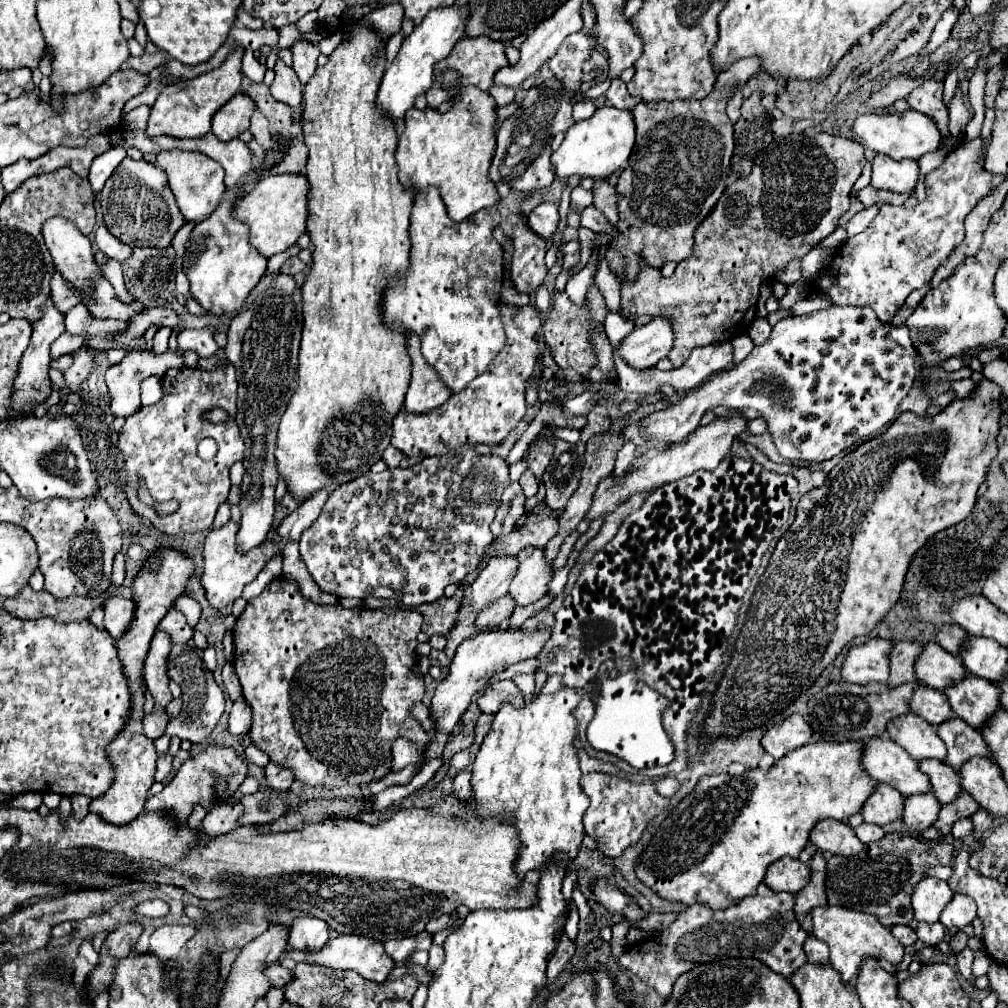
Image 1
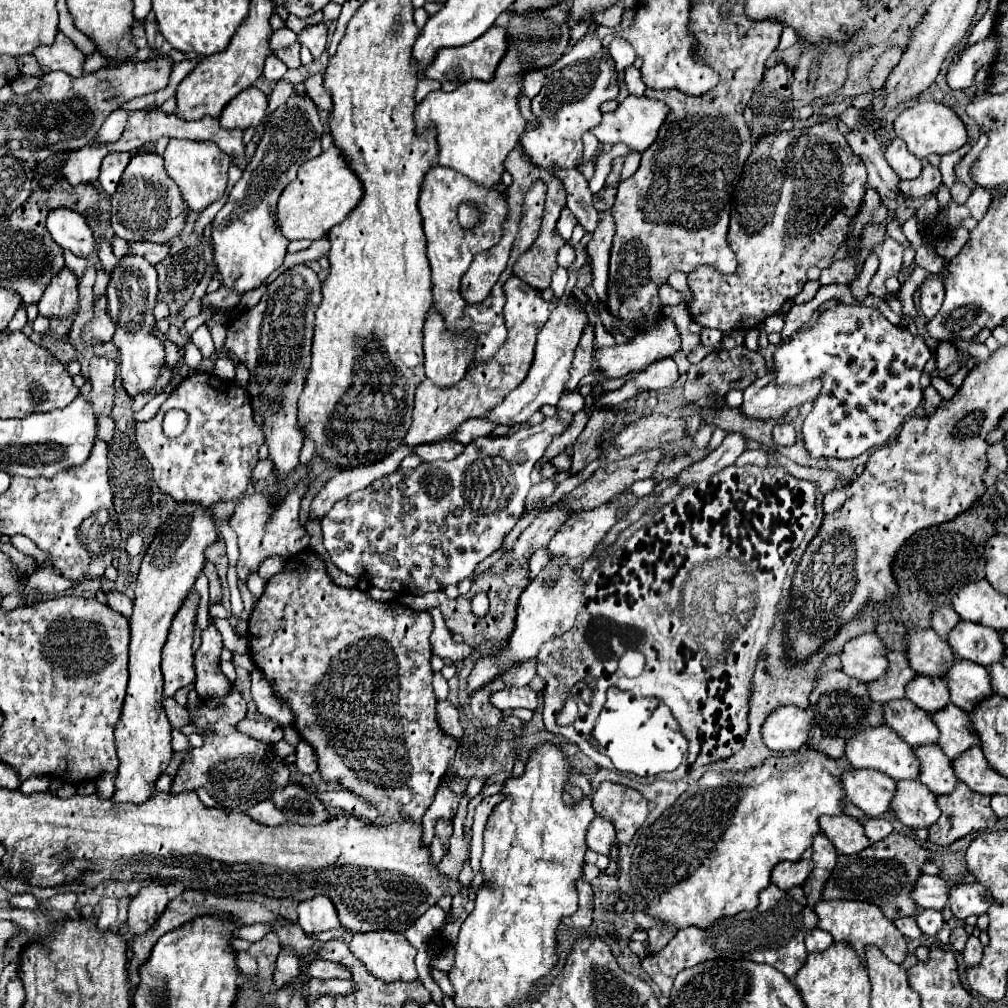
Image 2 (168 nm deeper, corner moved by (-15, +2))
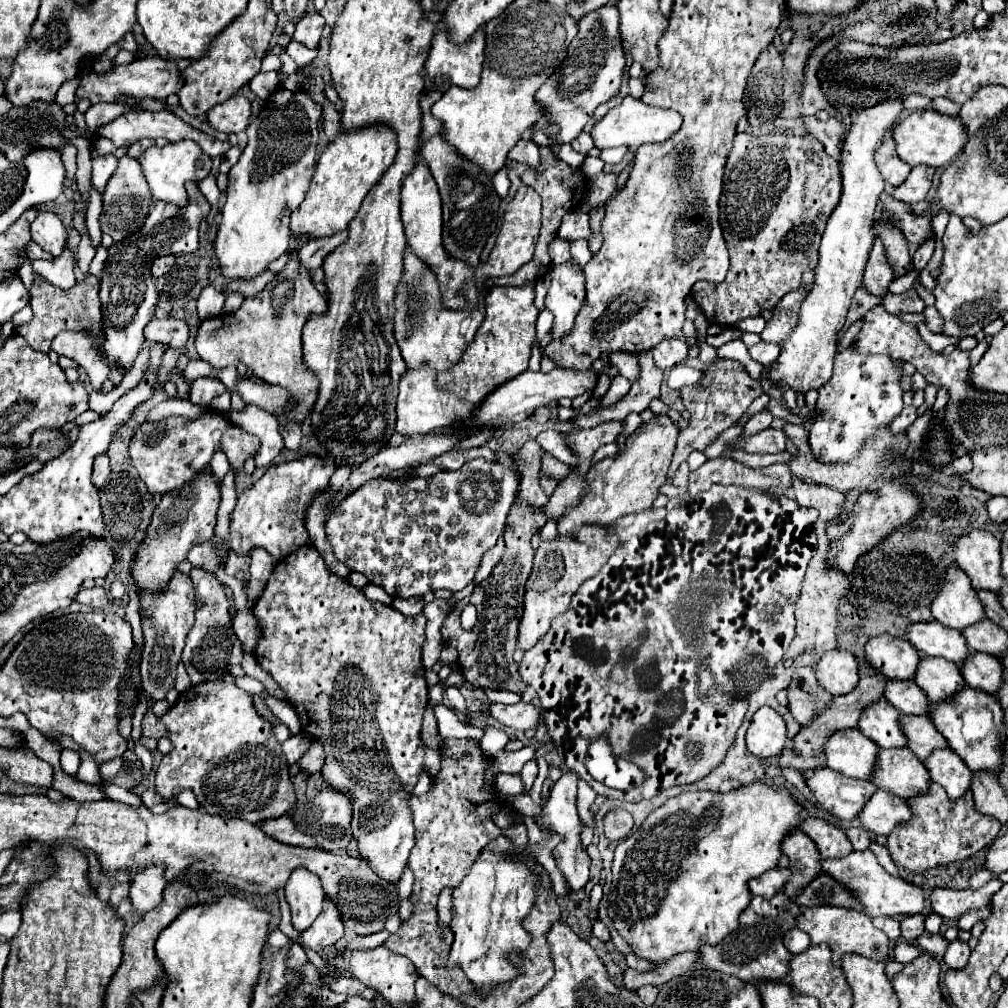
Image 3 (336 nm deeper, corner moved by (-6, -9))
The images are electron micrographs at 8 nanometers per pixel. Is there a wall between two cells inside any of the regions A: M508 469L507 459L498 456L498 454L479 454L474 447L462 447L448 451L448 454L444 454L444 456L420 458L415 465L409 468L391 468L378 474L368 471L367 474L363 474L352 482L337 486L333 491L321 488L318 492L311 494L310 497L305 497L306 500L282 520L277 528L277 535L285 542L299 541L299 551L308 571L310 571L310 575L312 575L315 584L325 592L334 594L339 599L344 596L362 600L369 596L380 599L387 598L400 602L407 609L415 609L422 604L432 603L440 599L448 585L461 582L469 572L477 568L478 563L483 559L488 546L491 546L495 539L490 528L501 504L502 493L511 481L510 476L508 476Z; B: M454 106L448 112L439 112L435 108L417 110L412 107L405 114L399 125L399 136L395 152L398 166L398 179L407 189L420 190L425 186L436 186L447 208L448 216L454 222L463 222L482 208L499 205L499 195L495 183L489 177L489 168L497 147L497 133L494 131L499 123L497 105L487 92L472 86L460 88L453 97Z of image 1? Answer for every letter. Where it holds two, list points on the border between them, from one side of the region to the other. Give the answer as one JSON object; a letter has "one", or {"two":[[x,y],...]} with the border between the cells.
{"A":{"two":[[330,491],[327,500],[321,507],[321,511],[300,535],[299,541]]},"B":"one"}

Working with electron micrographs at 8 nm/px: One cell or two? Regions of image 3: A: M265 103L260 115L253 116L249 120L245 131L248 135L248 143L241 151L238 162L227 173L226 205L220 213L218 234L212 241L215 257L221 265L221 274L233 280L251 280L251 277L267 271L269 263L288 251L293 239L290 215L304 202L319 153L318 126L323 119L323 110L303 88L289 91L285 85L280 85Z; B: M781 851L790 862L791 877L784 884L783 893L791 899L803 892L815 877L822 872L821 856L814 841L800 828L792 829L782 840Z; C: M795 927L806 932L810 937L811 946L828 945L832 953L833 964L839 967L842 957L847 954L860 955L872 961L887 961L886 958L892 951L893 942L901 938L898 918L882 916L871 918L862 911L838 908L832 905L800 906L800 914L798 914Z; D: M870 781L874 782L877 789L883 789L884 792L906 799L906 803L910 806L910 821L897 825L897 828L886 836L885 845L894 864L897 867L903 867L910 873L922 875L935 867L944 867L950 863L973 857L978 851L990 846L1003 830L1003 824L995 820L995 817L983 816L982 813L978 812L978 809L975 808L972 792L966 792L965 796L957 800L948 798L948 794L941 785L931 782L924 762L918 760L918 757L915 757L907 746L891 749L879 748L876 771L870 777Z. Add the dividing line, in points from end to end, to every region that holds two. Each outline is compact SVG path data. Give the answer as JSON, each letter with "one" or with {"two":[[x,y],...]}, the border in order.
{"A":"one","B":"one","C":{"two":[[872,918],[871,922],[893,941]]},"D":{"two":[[930,781],[925,791],[909,796],[906,799]]}}

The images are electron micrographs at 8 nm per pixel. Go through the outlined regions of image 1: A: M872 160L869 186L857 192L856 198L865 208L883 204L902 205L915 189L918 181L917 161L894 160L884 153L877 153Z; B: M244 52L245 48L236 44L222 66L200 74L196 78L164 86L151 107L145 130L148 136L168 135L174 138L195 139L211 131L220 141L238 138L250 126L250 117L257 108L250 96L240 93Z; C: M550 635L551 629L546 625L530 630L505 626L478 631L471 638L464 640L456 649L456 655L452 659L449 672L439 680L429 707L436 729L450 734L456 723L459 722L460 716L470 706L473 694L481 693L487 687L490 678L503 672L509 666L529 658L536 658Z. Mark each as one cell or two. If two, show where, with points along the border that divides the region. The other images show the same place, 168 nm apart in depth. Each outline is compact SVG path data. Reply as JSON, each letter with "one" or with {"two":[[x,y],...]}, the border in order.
{"A":{"two":[[869,186],[889,191],[908,192],[910,194]]},"B":{"two":[[239,92],[211,118],[211,130]]},"C":"one"}

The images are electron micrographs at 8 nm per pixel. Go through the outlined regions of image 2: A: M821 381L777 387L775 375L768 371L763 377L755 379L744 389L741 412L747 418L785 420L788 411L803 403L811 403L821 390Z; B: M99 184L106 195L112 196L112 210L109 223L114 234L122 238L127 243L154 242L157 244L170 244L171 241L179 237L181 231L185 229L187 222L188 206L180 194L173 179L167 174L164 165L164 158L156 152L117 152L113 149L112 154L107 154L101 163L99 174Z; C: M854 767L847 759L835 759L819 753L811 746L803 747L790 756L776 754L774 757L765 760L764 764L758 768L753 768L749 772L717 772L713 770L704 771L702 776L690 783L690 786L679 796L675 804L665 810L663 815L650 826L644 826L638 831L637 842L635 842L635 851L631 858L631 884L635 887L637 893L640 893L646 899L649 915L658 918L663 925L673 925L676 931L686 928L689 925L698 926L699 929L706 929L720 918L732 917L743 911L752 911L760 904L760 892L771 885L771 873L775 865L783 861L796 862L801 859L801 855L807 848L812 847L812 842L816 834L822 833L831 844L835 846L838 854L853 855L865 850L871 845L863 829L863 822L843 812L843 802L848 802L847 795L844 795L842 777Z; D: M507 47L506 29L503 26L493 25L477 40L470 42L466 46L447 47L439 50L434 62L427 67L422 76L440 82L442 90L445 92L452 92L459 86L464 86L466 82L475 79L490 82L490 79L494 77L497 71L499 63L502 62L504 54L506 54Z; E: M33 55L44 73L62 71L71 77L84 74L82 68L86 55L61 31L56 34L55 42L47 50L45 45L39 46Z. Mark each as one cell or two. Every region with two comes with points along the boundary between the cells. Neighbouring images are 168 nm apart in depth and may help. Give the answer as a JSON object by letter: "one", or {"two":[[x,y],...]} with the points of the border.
{"A":"one","B":{"two":[[133,154],[118,179],[114,192],[110,195]]},"C":{"two":[[843,813],[821,815],[818,818],[821,832]]},"D":"one","E":"one"}

